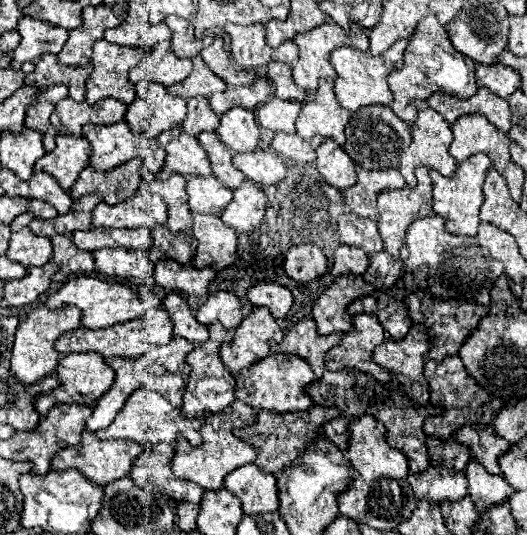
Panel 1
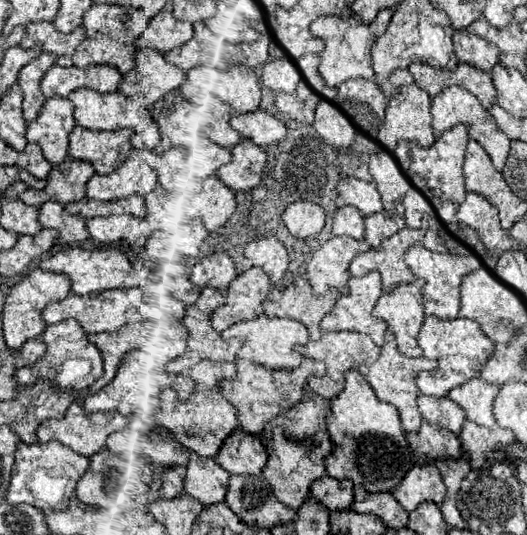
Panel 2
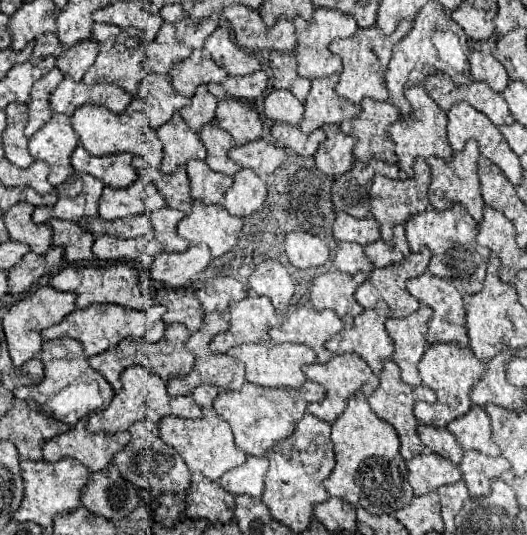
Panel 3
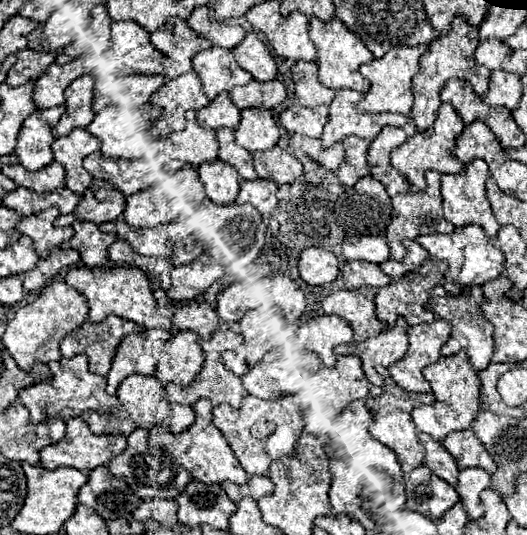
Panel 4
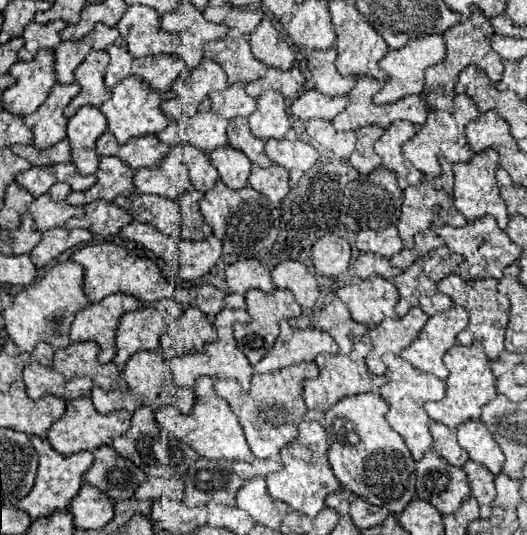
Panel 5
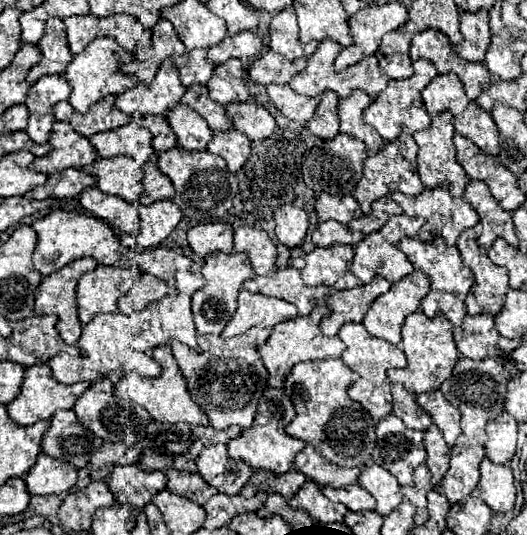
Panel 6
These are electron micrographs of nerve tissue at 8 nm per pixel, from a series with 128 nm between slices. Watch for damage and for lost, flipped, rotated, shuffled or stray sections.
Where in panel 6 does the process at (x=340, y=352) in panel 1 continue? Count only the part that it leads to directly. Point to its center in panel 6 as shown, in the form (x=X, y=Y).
(x=351, y=305)

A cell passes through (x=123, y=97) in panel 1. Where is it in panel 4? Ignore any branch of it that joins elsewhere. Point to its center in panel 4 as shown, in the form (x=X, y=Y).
(x=132, y=53)

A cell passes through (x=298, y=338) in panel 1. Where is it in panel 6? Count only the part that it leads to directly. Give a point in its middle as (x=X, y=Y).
(x=287, y=285)

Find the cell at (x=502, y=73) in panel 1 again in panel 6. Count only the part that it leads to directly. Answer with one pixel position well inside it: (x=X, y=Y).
(x=475, y=27)

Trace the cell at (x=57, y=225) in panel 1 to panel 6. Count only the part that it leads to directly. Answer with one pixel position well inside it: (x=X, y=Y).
(x=71, y=149)

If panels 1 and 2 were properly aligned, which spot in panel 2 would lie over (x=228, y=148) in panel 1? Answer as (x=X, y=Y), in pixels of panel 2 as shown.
(x=227, y=112)

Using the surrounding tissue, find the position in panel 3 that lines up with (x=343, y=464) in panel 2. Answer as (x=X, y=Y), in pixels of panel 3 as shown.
(x=349, y=495)

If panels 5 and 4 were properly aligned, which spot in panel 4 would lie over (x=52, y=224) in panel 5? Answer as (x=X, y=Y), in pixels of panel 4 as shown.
(x=43, y=239)

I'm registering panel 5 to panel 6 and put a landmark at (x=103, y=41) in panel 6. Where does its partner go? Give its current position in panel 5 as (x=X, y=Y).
(x=145, y=69)

